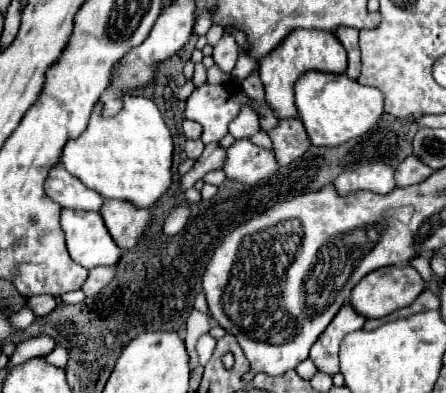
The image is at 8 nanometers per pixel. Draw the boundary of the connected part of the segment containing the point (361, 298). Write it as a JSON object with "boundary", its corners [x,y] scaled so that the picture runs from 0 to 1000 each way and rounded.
{"boundary":[[[895,674],[895,679],[854,679],[850,690],[832,690],[832,700],[818,700],[800,725],[796,740],[787,740],[787,761],[783,771],[791,776],[791,786],[818,812],[854,812],[877,802],[881,791],[922,776],[953,735],[953,720],[944,710],[944,700],[917,679],[917,674]]]}

